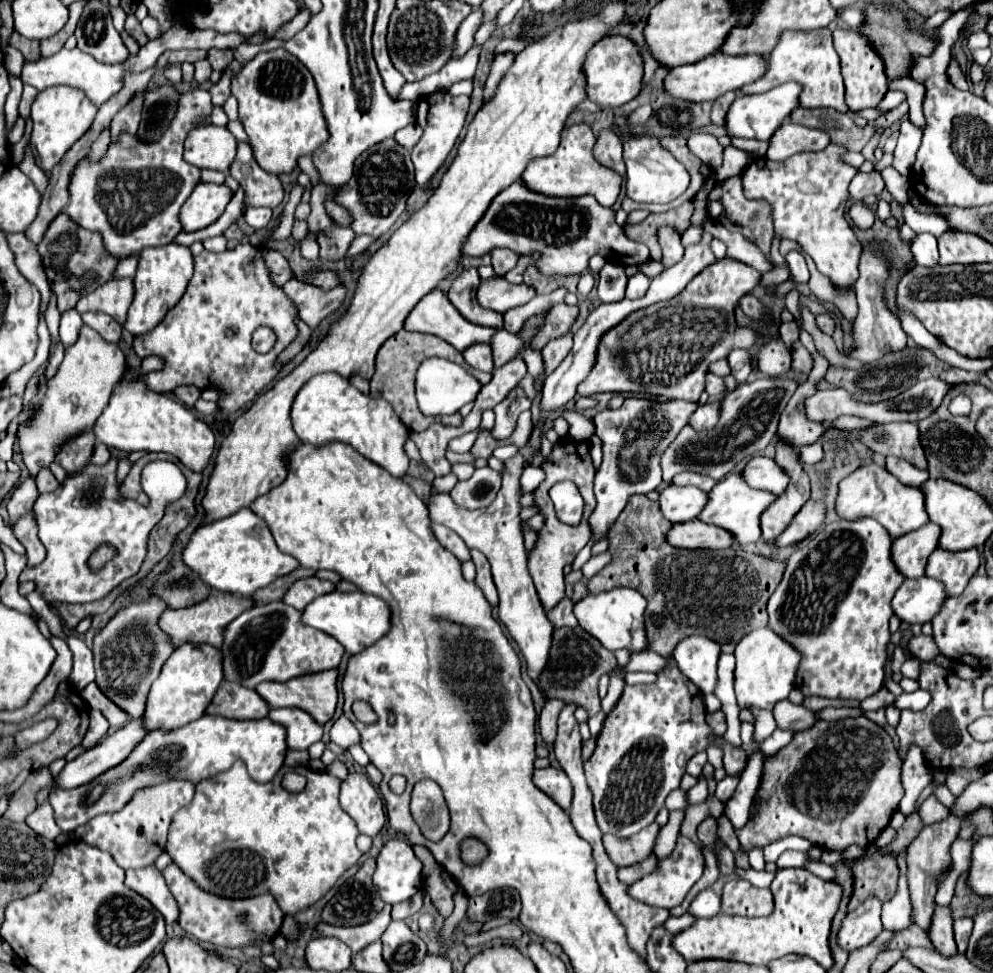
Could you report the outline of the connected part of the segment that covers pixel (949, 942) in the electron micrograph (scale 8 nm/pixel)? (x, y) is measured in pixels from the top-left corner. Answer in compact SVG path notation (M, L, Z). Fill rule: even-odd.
M935 904L933 918L929 924L929 938L935 944L937 952L941 952L945 956L957 954L957 946L953 940L953 916L951 916L949 906L937 906Z

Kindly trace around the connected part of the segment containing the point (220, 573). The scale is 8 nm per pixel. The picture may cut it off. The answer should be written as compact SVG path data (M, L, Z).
M243 508L227 518L197 528L183 548L183 562L211 588L239 596L253 596L255 590L299 568L299 562L293 556L277 548L267 522L251 508Z

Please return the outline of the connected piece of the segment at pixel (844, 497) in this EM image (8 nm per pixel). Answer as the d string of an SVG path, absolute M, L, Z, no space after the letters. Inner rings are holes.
M875 462L865 464L857 468L853 474L843 478L839 484L839 496L837 496L837 514L845 520L857 520L857 518L873 518L893 538L899 538L907 532L913 532L929 522L929 516L925 512L925 498L919 486L905 486L899 482L893 474L885 470L885 466L879 466Z

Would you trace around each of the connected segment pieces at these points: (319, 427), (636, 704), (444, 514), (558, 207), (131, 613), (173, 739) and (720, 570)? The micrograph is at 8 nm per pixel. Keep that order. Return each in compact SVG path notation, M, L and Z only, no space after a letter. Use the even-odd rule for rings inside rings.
M325 372L313 376L301 392L297 392L291 406L291 422L299 440L309 444L327 444L327 442L347 442L361 456L369 458L377 466L385 468L393 476L403 476L409 468L409 458L403 450L407 440L407 428L397 418L393 406L385 400L377 400L361 394L349 384L347 378Z
M669 660L669 666L657 674L657 682L649 686L625 686L619 702L607 714L601 734L597 736L597 748L589 760L583 762L587 786L593 794L593 810L597 826L603 834L615 834L619 838L629 838L649 826L657 812L663 808L665 798L671 790L679 788L681 776L689 758L707 746L711 728L705 722L703 694L699 688L685 678L675 660Z
M543 424L533 426L533 434L525 446L519 448L519 452L505 460L503 470L503 486L495 498L495 502L489 508L483 510L465 510L457 506L449 494L431 494L425 504L429 508L429 518L433 524L443 524L457 532L467 546L479 550L485 554L485 558L491 564L493 582L499 590L499 620L507 626L513 640L519 644L525 660L527 660L527 672L537 682L537 676L545 668L549 648L551 648L551 636L553 636L553 624L547 620L547 614L541 606L541 600L537 598L533 580L527 570L527 552L523 546L523 532L521 532L521 474L525 466L531 464L531 460L541 450L541 438L543 438Z
M521 182L501 190L489 204L481 222L473 228L463 246L463 256L483 256L493 248L511 248L525 256L541 252L539 272L547 276L571 276L589 268L589 258L601 254L607 262L631 266L649 260L649 248L625 236L625 230L615 222L615 210L601 206L593 196L581 198L547 198L543 194L525 190Z
M147 596L147 600L141 602L133 602L125 608L121 608L93 638L93 662L95 662L95 672L97 672L97 686L101 688L101 692L115 702L121 710L125 710L131 718L141 718L145 712L145 702L147 702L147 694L149 694L149 686L151 682L157 680L161 666L165 664L165 660L171 656L173 646L169 646L169 638L165 638L165 632L159 630L157 620L161 618L161 614L167 610L165 602L161 602L161 598L157 596Z
M205 714L195 722L189 722L175 730L153 730L145 740L129 754L125 762L107 770L89 784L77 786L73 790L53 790L49 794L49 804L55 812L55 822L63 832L71 832L77 826L89 822L97 814L121 810L135 790L153 786L171 778L187 778L193 784L219 774L233 766L235 760L247 764L249 776L255 782L269 782L275 772L283 766L287 754L287 734L285 728L271 718L261 720L231 720L223 716ZM171 768L179 768L177 772Z
M637 494L633 498L629 498L625 510L619 514L617 522L613 522L613 526L609 528L609 552L611 552L611 562L609 566L605 566L605 570L601 570L601 574L595 574L591 580L587 580L587 590L590 594L597 594L597 592L606 592L612 588L625 587L635 588L639 590L647 602L647 610L645 610L645 626L647 626L647 636L649 636L649 650L669 658L673 648L679 644L679 640L683 640L685 636L691 636L691 634L703 634L719 644L737 644L743 636L747 636L751 630L757 630L757 628L763 628L767 626L767 610L765 610L765 604L769 600L769 596L773 594L773 590L777 588L777 584L781 582L781 574L785 572L785 562L777 562L777 560L769 560L769 558L763 558L763 556L757 556L753 552L745 552L741 550L739 546L731 546L727 550L685 550L685 548L675 548L667 542L667 532L673 524L661 514L659 510L659 504L657 502L651 502L647 496L643 494Z

